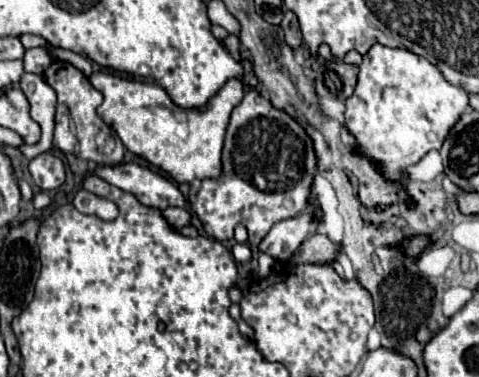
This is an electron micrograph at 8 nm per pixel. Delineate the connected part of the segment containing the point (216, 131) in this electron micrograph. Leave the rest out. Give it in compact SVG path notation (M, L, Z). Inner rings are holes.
M93 72L89 80L105 98L97 114L117 132L131 152L165 170L175 182L217 178L221 174L221 148L229 116L245 94L241 80L227 80L207 102L207 108L181 108L155 82L127 80L107 72Z

